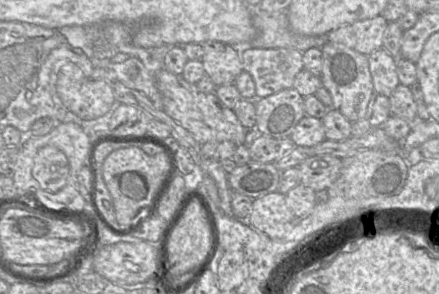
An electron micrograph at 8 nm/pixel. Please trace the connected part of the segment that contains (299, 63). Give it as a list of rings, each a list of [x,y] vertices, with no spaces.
[[[239,47],[243,71],[249,73],[255,83],[255,97],[263,98],[293,87],[296,75],[304,69],[303,52],[287,48]]]

